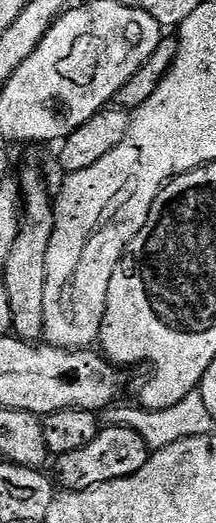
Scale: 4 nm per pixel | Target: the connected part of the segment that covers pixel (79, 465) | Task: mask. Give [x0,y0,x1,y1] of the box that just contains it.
[56,426,151,492]

